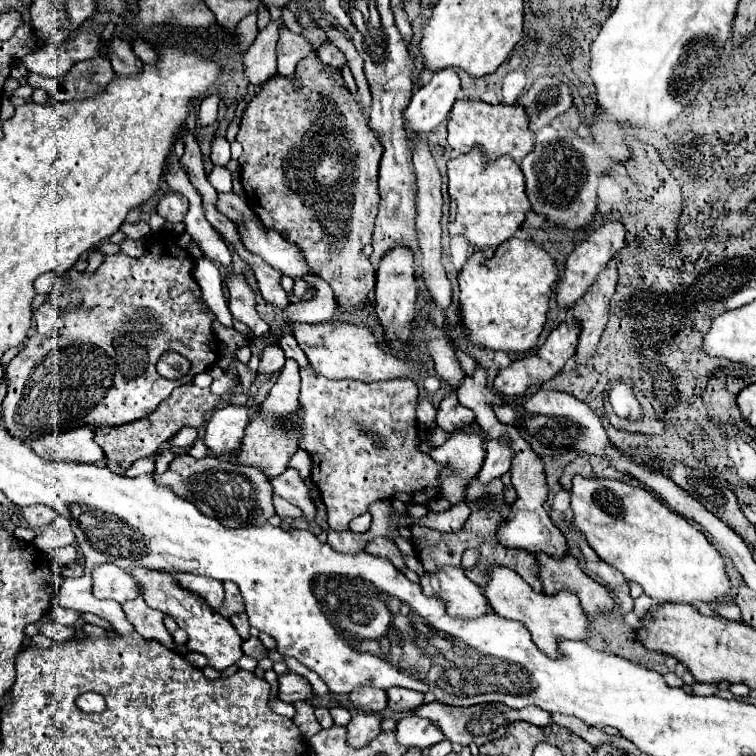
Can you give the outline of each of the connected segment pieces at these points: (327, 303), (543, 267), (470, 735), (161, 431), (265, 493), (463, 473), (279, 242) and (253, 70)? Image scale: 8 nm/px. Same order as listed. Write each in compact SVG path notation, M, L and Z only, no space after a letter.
M315 276L315 280L307 280L307 284L317 288L315 298L285 306L275 316L275 320L269 324L269 334L271 336L279 336L283 332L285 324L295 324L295 322L319 324L319 322L331 320L337 314L335 296L333 296L333 290L329 288L329 284L323 278L319 278L319 276Z
M505 240L489 260L475 250L459 272L459 312L467 340L483 348L503 350L509 354L525 354L535 348L545 326L549 294L555 280L555 262L531 240Z
M429 702L429 704L421 704L419 708L415 708L413 714L421 716L425 720L431 720L443 732L445 740L449 740L453 744L461 744L461 746L469 746L469 744L481 746L485 742L491 742L491 740L503 736L503 724L511 724L515 720L525 720L529 724L541 726L541 728L547 728L553 724L551 714L547 710L535 708L535 706L527 706L521 710L515 710L515 708L509 708L503 704L477 704L477 706L469 706L469 708L455 708L455 706L449 706L443 702Z
M193 384L187 386L179 386L177 390L171 392L171 396L167 400L163 400L163 404L159 404L159 408L145 416L143 420L119 426L119 428L97 428L95 430L95 442L103 448L105 452L105 460L107 460L107 468L115 474L123 474L135 460L143 458L143 456L153 456L153 452L171 436L175 436L183 426L193 426L199 428L205 422L207 412L213 412L219 404L219 396L211 394L209 388L199 388Z
M181 454L171 462L165 474L155 474L155 482L167 484L177 496L183 496L183 500L195 504L201 512L229 528L263 526L267 518L275 514L275 508L271 504L273 486L269 478L259 468L243 466L223 458L205 456L201 460L195 460L187 454Z
M467 428L467 430L459 430L459 432L451 432L449 440L441 446L441 448L433 448L429 452L429 456L443 464L443 470L439 472L439 498L449 500L451 504L459 504L467 500L467 484L477 476L481 464L483 464L483 438L481 432Z
M233 192L217 194L217 210L221 214L225 214L237 226L237 232L241 236L243 246L247 250L251 250L253 254L257 254L257 256L263 256L263 260L267 260L273 268L279 268L285 276L291 276L291 278L301 278L303 274L309 272L305 258L299 256L299 248L295 244L287 242L283 236L279 236L279 232L275 232L271 228L265 228L263 222L259 222L259 218L253 212L253 208L247 204L247 200L243 200L241 196L237 196Z
M283 20L269 22L263 30L259 30L255 42L243 54L243 72L249 84L265 84L277 72L275 44L277 44L281 26L283 26Z

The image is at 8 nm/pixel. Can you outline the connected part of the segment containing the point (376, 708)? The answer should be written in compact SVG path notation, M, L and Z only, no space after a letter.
M359 686L353 692L349 692L349 702L365 712L381 712L387 708L387 694L379 688Z

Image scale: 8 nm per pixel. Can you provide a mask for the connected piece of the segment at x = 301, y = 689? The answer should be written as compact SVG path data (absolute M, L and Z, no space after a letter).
M287 672L283 676L279 676L279 698L283 702L297 702L297 700L309 700L313 696L313 690L311 690L311 684L295 674L295 672Z

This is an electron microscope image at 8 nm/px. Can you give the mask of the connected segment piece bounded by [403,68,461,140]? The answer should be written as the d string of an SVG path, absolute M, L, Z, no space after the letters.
M453 68L435 72L425 86L417 88L403 112L407 138L411 140L411 136L429 134L433 128L443 124L457 100L459 88L459 76Z

